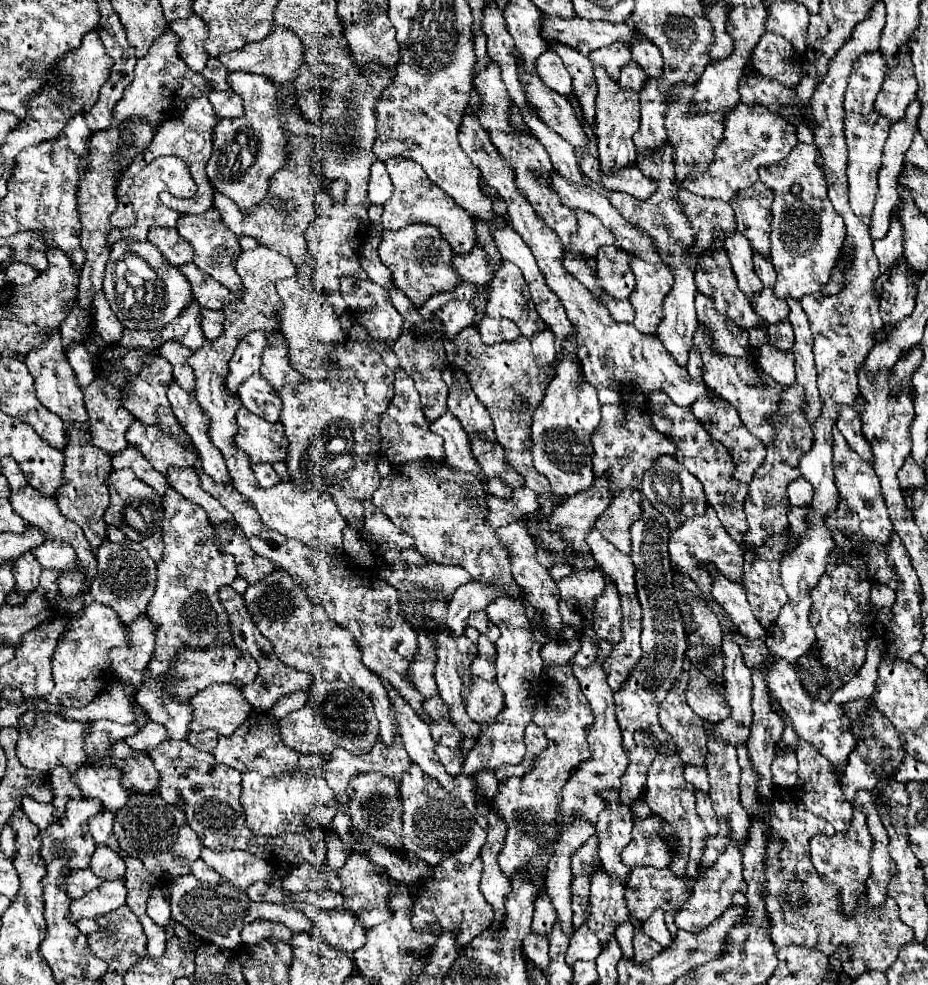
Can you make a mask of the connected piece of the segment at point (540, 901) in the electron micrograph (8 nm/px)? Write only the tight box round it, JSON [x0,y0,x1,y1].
[531,893,555,935]

